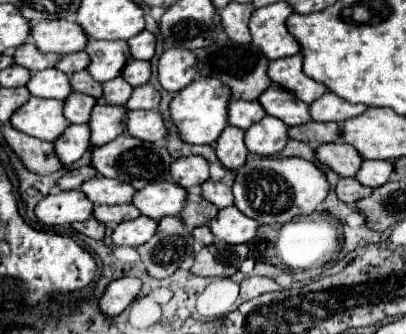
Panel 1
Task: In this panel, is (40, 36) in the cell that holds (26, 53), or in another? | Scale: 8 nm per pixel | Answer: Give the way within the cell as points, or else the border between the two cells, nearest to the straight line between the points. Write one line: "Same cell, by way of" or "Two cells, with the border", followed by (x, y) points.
Two cells, with the border (29, 40), (39, 50), (42, 50), (44, 53), (57, 53), (60, 54), (62, 57)

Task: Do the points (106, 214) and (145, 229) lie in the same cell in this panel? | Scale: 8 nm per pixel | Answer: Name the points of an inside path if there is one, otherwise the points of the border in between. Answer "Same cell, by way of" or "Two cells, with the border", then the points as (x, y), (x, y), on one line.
Two cells, with the border (114, 226), (121, 224), (121, 222), (127, 222), (127, 220), (134, 220), (135, 218), (139, 218), (139, 216), (142, 215)

